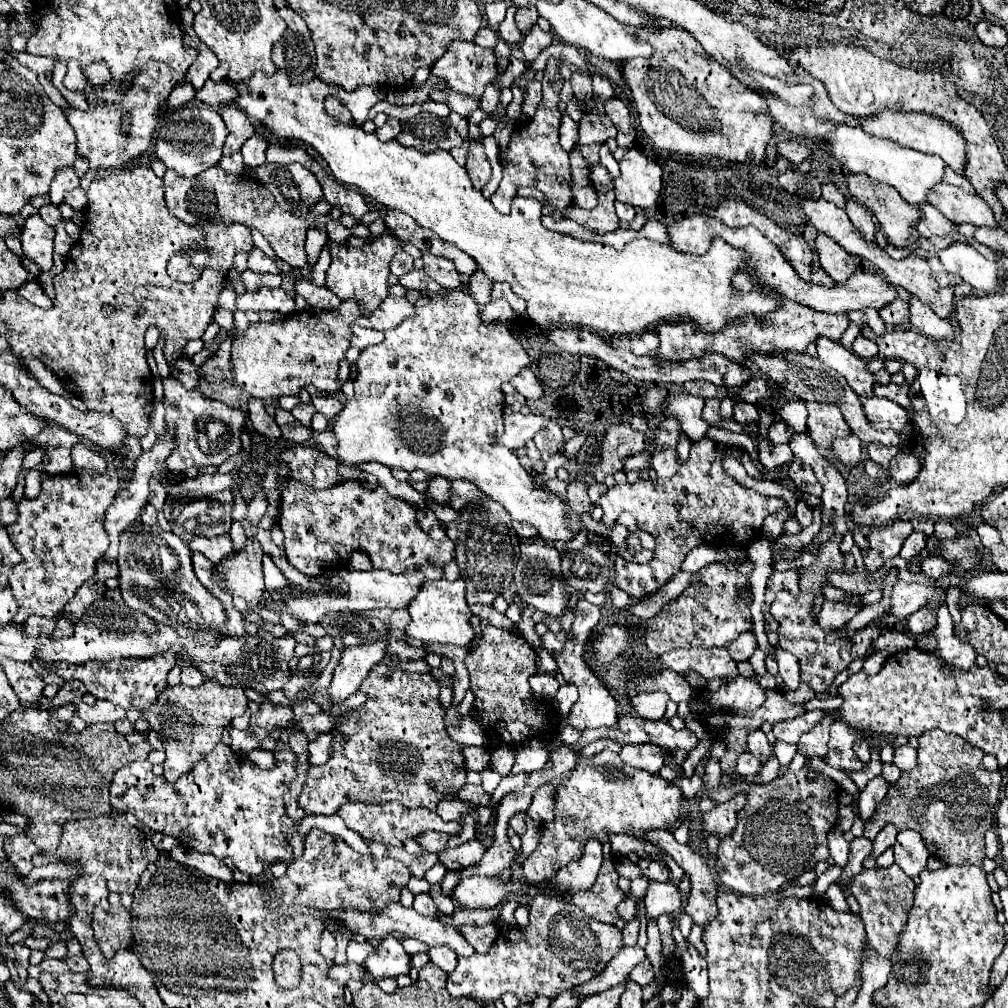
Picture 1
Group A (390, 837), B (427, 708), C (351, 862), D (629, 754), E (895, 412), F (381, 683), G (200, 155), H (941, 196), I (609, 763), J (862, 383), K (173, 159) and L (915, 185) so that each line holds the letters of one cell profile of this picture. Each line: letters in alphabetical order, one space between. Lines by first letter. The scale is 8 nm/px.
A
B F
C
D
E
G K
H
I
J
L

